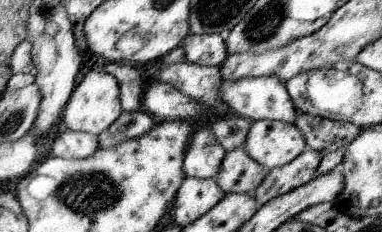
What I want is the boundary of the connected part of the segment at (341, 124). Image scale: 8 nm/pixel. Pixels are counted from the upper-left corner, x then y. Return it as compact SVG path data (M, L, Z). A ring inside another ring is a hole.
M298 113L294 124L305 136L306 147L322 157L350 145L350 122Z

